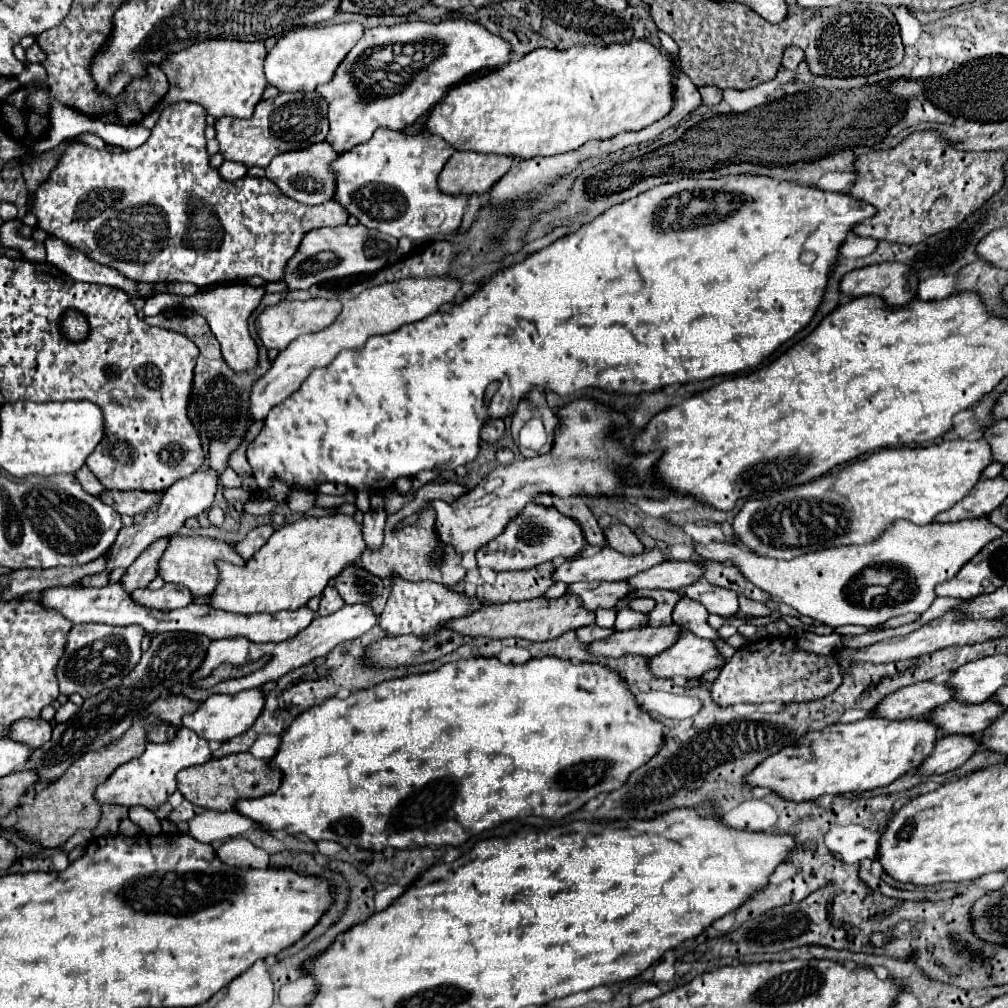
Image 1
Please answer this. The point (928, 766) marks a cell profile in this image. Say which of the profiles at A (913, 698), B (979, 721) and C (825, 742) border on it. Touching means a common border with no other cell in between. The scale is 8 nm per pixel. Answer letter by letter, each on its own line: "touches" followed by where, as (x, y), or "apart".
A: apart
B: touches (959, 734)
C: touches (930, 752)

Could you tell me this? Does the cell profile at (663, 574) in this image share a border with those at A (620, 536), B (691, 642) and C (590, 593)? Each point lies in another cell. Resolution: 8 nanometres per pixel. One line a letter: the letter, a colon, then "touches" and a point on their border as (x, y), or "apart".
A: apart
B: apart
C: touches (631, 585)

